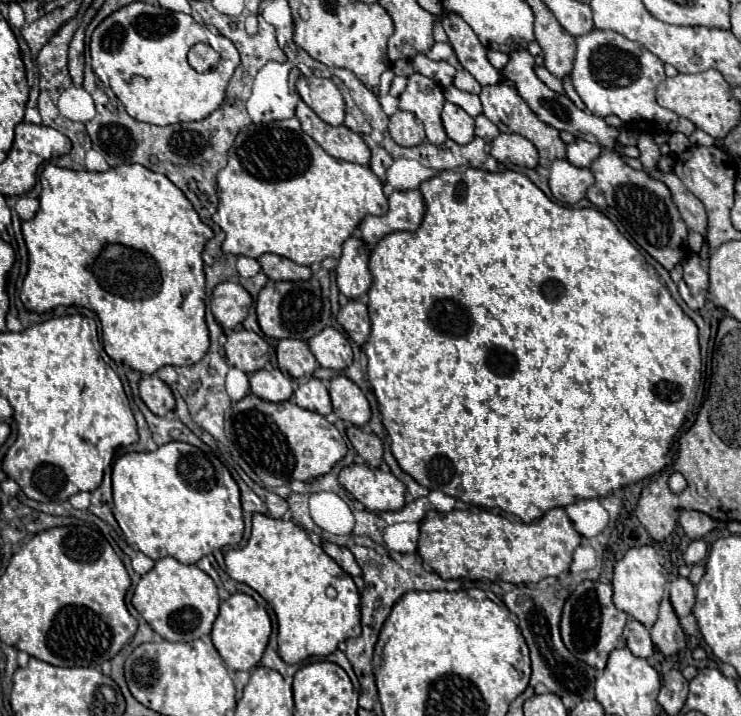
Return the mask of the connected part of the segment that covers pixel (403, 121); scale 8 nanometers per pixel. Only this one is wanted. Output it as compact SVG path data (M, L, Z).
M397 111L389 123L389 135L401 147L415 147L425 141L423 123L407 111Z

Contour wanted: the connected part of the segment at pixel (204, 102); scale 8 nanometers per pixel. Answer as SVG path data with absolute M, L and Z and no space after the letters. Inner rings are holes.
M131 3L121 7L119 11L111 13L103 19L97 29L93 31L90 42L91 66L100 81L113 89L117 99L125 105L125 111L137 119L151 125L173 125L181 121L201 121L211 115L225 99L227 83L239 65L239 53L235 45L223 37L221 33L211 33L207 25L197 23L191 15L167 11L159 5L149 3ZM195 43L207 43L221 53L217 67L207 73L197 73L187 63L187 51Z

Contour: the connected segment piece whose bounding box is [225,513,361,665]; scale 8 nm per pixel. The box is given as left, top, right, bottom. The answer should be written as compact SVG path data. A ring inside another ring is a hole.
M261 513L253 515L253 533L243 549L229 549L225 553L227 575L239 583L255 589L273 609L279 623L279 657L293 665L307 657L327 657L341 641L361 635L361 597L349 573L345 573L319 545L315 545L307 531L293 521L273 519Z

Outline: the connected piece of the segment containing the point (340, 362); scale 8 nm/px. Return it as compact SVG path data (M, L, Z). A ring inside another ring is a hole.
M325 327L321 333L313 335L309 339L309 349L319 361L319 365L327 369L339 371L339 369L349 367L353 361L349 339L333 327Z

